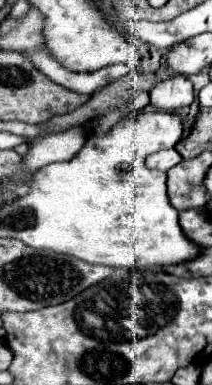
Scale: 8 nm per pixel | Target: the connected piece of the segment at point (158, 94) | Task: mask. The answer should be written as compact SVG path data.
M172 78L172 82L160 82L160 86L150 92L150 104L160 112L174 112L178 108L190 106L192 100L192 82L188 78Z

